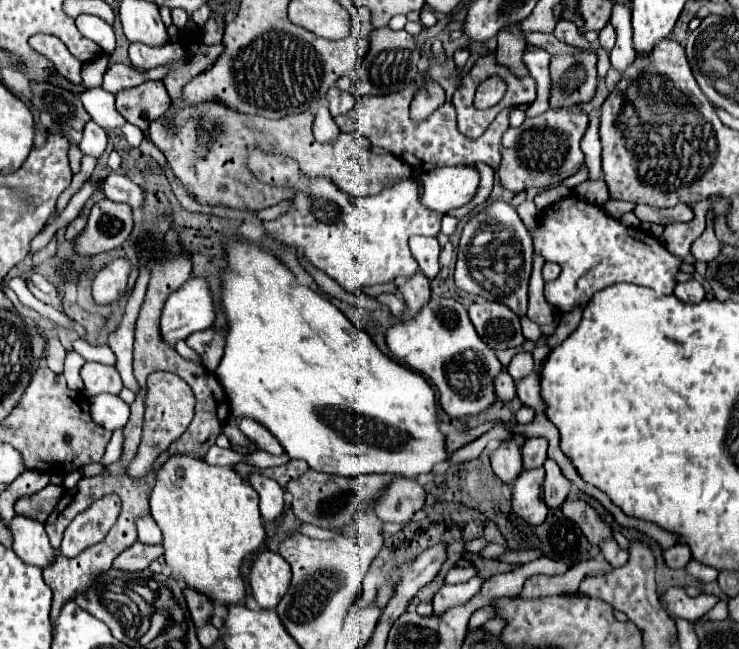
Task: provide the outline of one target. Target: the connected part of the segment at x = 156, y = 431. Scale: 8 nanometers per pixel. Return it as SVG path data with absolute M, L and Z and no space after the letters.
M151 373L147 379L146 407L143 422L143 433L139 451L135 459L129 465L129 475L133 477L143 477L153 461L159 457L161 451L165 451L191 423L193 413L195 413L195 397L191 387L177 375L173 373Z

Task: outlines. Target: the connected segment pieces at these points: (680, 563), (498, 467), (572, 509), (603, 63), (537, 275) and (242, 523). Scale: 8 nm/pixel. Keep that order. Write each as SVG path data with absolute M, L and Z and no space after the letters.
M677 543L675 547L667 549L663 553L663 557L665 557L665 563L669 567L685 567L691 561L691 551L683 543Z
M513 439L501 441L501 445L491 453L491 467L501 481L511 483L523 469L519 445Z
M571 493L565 499L561 511L567 519L573 519L581 527L589 543L599 545L603 539L611 537L611 527L601 519L601 515L585 499L579 499L575 493Z
M599 47L594 50L597 58L598 58L598 63L597 63L597 74L601 78L605 78L607 76L607 72L610 68L610 62L609 62L609 56L608 52L605 51L602 47Z
M533 255L533 273L531 273L531 281L529 281L529 309L527 309L527 317L537 323L537 325L547 325L553 321L553 307L547 303L547 299L543 297L543 277L541 277L541 267L543 267L545 259L539 255Z
M171 455L157 469L157 481L151 491L151 515L163 531L163 547L165 547L165 563L171 567L171 577L175 577L181 585L193 587L201 593L207 593L211 599L221 601L223 605L241 603L245 595L245 583L239 573L239 565L245 555L257 551L265 543L265 529L261 517L265 521L273 521L283 513L283 489L273 479L255 473L249 483L233 471L233 465L219 467L205 463L199 455Z

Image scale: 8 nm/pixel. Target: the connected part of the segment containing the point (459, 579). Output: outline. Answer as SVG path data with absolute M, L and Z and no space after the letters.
M453 567L445 575L445 583L463 583L463 581L469 581L473 575L475 575L473 567Z

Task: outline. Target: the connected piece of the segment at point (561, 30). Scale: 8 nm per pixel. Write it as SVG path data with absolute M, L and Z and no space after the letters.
M558 21L553 34L568 45L593 50L592 45L578 33L576 25L570 21Z

